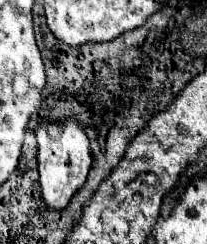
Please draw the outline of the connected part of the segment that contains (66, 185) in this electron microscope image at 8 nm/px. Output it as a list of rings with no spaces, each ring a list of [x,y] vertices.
[[[67,119],[61,125],[53,125],[47,121],[41,121],[35,129],[37,135],[37,163],[39,163],[39,183],[41,183],[41,193],[43,201],[49,209],[53,211],[63,211],[73,199],[73,195],[83,187],[89,175],[91,167],[91,149],[89,149],[89,139],[85,131],[75,123],[75,119]]]

